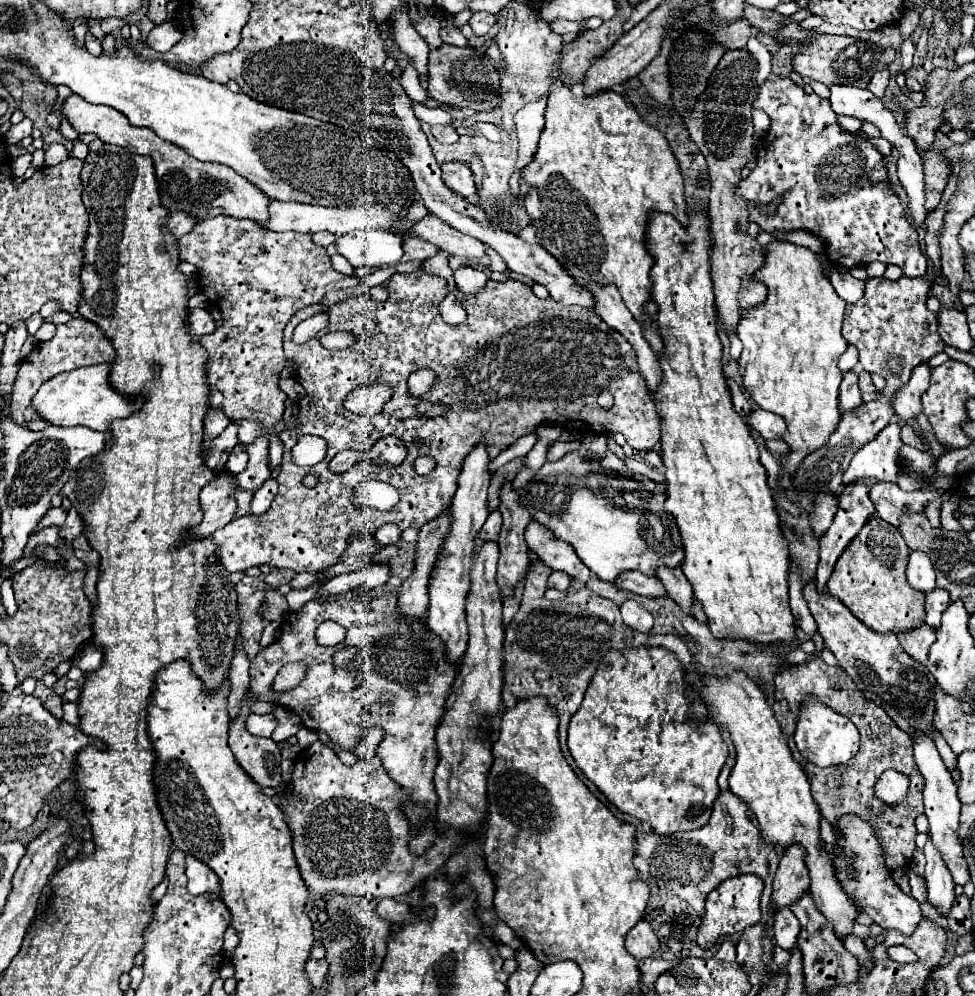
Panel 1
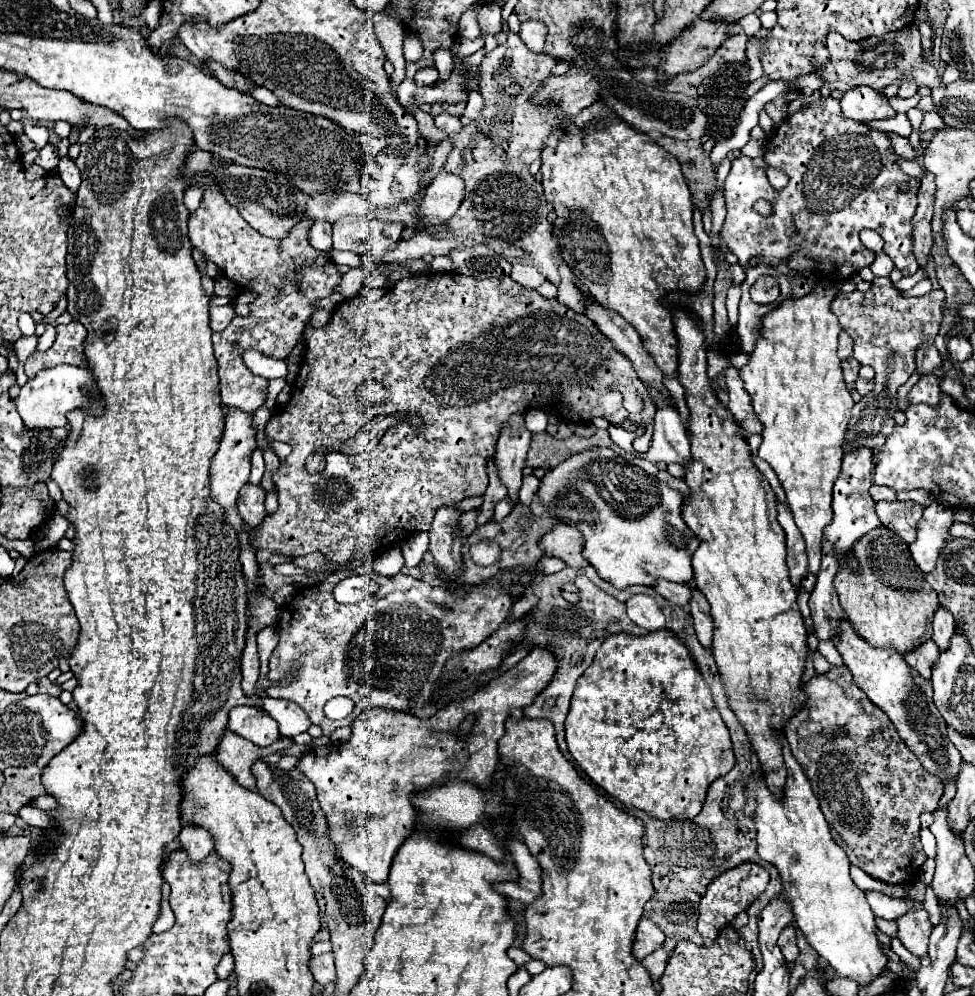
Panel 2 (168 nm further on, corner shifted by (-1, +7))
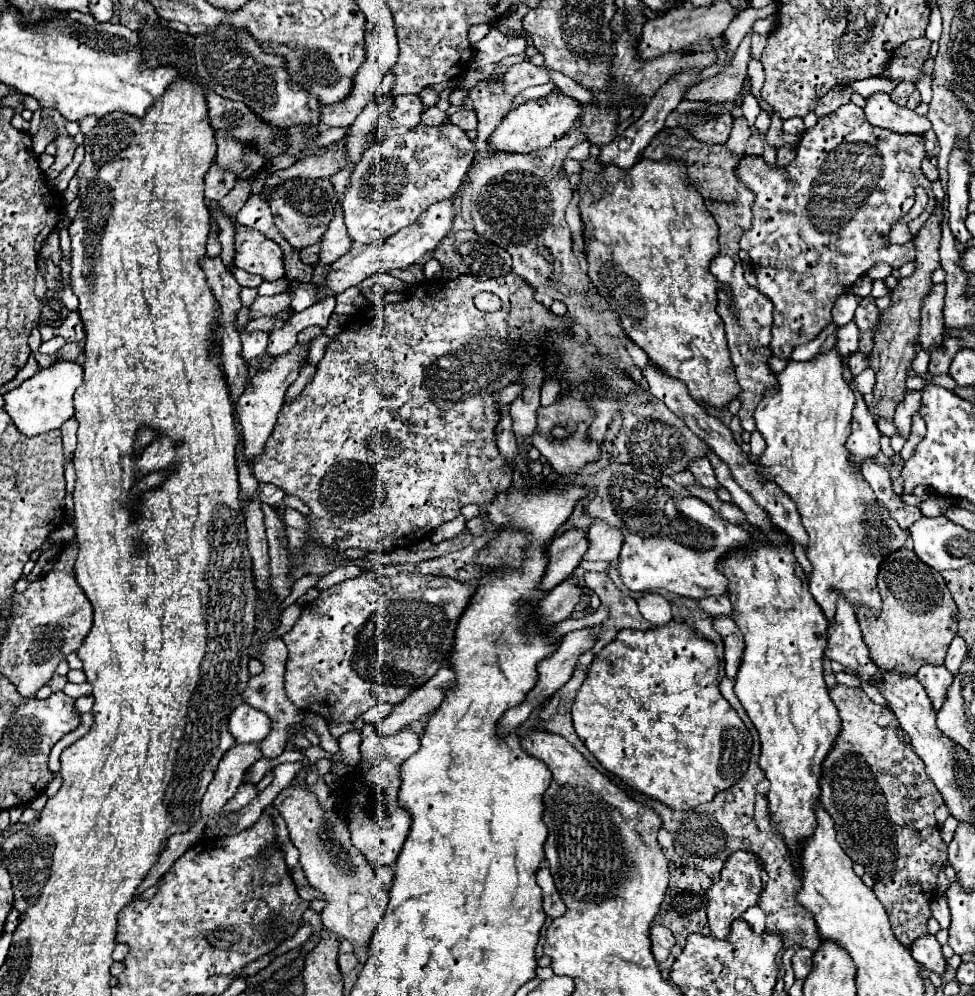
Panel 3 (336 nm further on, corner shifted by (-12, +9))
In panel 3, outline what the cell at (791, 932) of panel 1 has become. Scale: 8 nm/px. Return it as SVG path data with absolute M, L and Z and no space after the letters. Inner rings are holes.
M808 948L796 950L796 954L792 956L794 976L796 976L798 980L804 980L804 978L810 974L810 968L812 968L812 950L808 950Z

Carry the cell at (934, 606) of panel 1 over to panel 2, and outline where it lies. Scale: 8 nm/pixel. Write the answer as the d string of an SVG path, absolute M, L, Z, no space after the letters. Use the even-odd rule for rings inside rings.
M939 606L933 616L933 640L939 646L939 650L945 650L949 646L949 638L955 632L955 618L945 610L945 606Z

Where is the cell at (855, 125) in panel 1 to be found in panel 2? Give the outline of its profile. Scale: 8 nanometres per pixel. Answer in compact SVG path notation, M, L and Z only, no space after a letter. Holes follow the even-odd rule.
M895 114L889 120L873 120L873 122L867 122L867 126L873 128L873 130L897 132L897 134L901 134L905 138L909 138L909 134L911 134L911 124L909 124L906 114Z

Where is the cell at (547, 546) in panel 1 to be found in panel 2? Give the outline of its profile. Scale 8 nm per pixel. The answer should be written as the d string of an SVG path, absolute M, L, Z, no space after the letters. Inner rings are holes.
M565 524L553 526L553 530L549 530L547 534L541 536L539 546L541 546L541 550L545 554L551 554L555 558L561 558L571 568L581 570L581 568L585 568L589 564L581 556L583 538L581 538L579 530L575 530L573 526L565 526Z

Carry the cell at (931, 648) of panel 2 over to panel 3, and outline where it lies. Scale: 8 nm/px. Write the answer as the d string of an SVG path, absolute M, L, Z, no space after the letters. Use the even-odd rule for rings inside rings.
M922 666L916 678L924 686L934 708L940 710L948 694L948 684L952 684L952 674L948 674L944 666Z

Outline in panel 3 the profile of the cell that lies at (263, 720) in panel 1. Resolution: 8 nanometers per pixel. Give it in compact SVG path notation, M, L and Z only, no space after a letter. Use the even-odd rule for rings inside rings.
M240 704L228 720L228 730L236 742L258 742L270 732L270 718L248 704Z

